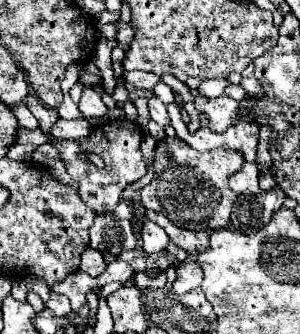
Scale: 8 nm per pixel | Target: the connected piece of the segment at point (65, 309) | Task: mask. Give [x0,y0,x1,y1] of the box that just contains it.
[46,294,72,316]

